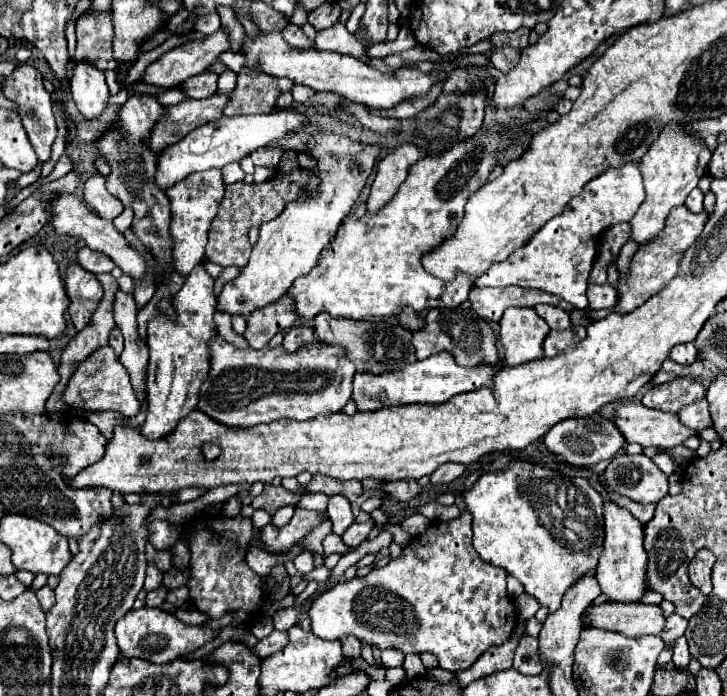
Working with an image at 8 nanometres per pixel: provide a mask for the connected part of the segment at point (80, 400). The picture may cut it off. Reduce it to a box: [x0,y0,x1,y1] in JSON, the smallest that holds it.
[63,346,139,416]

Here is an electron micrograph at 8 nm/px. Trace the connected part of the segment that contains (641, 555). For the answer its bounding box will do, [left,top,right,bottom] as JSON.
[595,502,647,602]

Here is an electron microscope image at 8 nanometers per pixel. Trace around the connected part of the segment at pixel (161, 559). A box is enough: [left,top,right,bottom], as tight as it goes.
[147,544,173,572]

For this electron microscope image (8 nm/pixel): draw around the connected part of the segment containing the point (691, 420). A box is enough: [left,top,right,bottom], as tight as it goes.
[677,400,711,432]

